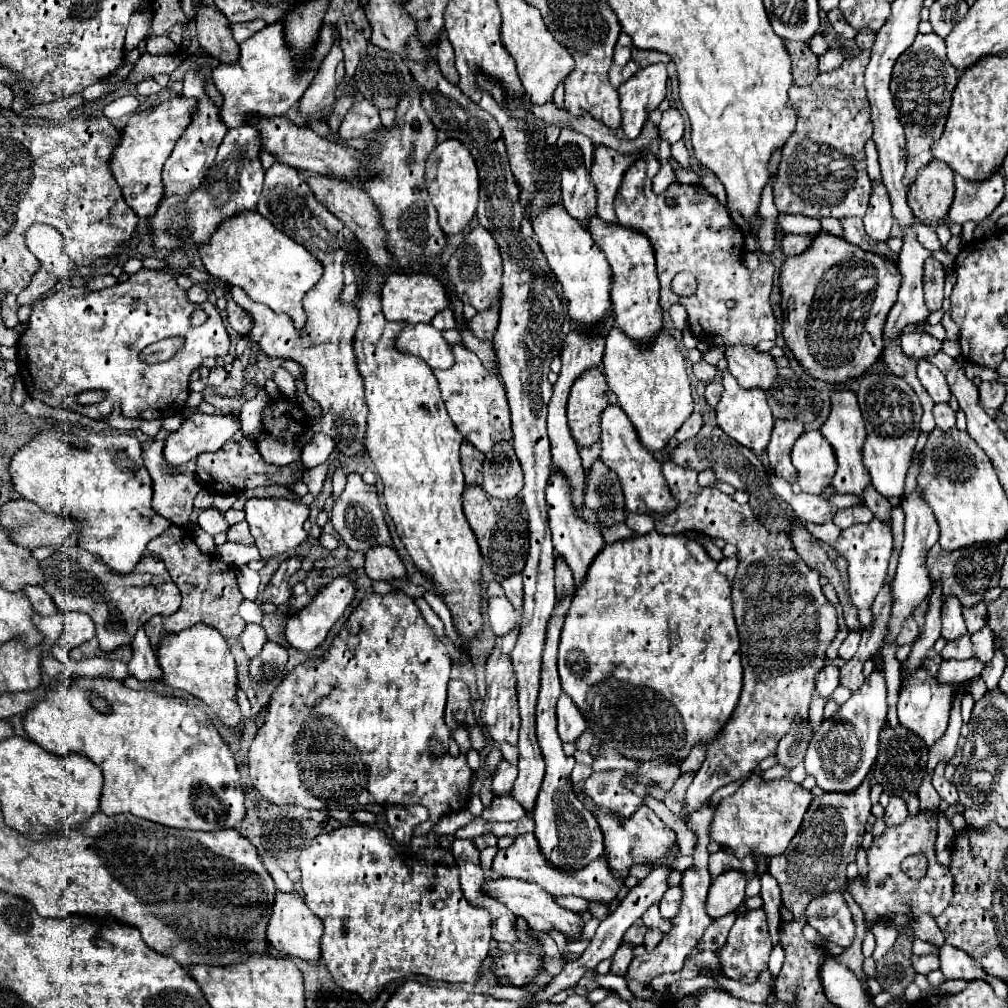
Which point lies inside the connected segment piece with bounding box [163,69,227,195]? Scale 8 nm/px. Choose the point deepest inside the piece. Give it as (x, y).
(195, 152)

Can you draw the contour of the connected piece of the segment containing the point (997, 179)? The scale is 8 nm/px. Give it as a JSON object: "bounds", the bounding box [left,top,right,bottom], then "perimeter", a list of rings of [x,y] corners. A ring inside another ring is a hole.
{"bounds":[949,173,1003,223],"perimeter":[[[995,173],[991,179],[983,183],[969,183],[963,177],[955,177],[955,199],[949,209],[949,217],[953,223],[967,221],[983,221],[993,213],[993,209],[1003,199],[1003,177]]]}

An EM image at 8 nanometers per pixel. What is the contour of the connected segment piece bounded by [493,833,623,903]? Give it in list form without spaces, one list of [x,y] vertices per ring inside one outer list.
[[[525,833],[519,835],[511,847],[507,849],[499,849],[495,859],[493,859],[493,871],[499,877],[513,877],[513,879],[525,879],[531,883],[541,885],[543,889],[547,889],[551,895],[577,895],[583,899],[591,899],[591,901],[599,901],[599,903],[609,903],[611,899],[617,899],[619,889],[623,887],[621,881],[617,881],[611,873],[611,869],[607,867],[607,861],[595,859],[591,861],[587,867],[579,869],[579,871],[563,871],[563,869],[555,869],[543,855],[534,833]]]

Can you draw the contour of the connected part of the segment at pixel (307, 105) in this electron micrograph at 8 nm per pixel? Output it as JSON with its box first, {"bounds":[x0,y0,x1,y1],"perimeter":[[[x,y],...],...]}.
{"bounds":[301,37,343,121],"perimeter":[[[339,37],[335,39],[335,45],[331,47],[329,55],[325,57],[319,73],[315,75],[313,83],[301,97],[301,115],[305,121],[321,119],[321,111],[335,105],[335,67],[343,61],[343,51],[339,47]]]}

